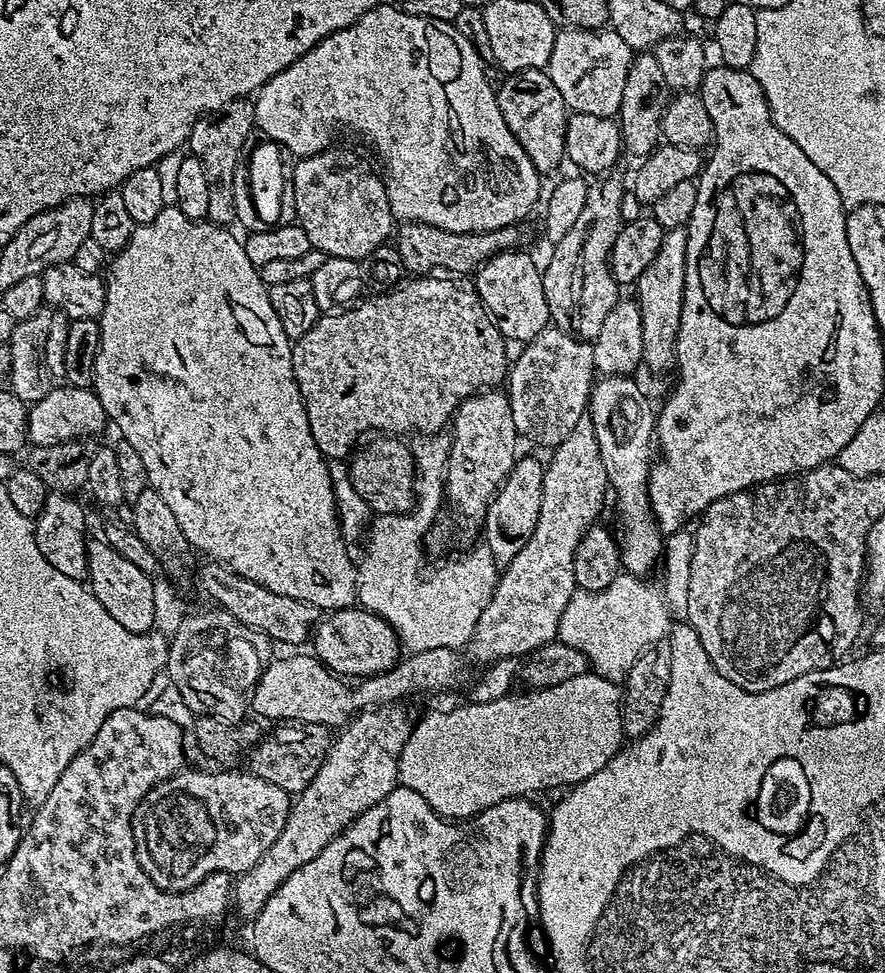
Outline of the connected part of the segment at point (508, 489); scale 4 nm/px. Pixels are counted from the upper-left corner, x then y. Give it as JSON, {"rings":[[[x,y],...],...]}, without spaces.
{"rings":[[[521,455],[517,459],[516,465],[510,470],[508,479],[501,487],[496,499],[492,501],[492,507],[482,531],[484,531],[483,543],[490,550],[492,557],[496,559],[497,565],[507,566],[514,558],[518,558],[518,550],[522,550],[522,546],[526,546],[526,542],[530,542],[530,538],[534,535],[534,526],[538,526],[538,514],[542,514],[544,469],[545,465],[539,464],[534,457]]]}

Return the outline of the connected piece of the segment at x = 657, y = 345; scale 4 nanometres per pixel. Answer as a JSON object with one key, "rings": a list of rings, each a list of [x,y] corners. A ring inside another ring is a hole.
{"rings":[[[669,228],[664,233],[657,257],[646,267],[634,283],[635,299],[642,314],[642,350],[644,364],[656,372],[673,367],[676,359],[676,335],[680,329],[680,315],[684,302],[684,267],[686,266],[686,242],[688,229]]]}

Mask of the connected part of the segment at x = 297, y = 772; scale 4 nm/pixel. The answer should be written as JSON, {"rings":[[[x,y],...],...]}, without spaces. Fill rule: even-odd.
{"rings":[[[324,724],[281,725],[274,736],[262,741],[250,756],[249,771],[264,781],[278,786],[283,792],[298,796],[306,786],[312,784],[329,746],[333,742],[331,729]]]}

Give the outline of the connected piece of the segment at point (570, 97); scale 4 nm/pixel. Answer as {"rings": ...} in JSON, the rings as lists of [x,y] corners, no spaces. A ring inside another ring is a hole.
{"rings":[[[566,28],[556,33],[546,71],[572,112],[615,117],[622,106],[622,89],[633,55],[634,50],[614,31]]]}

